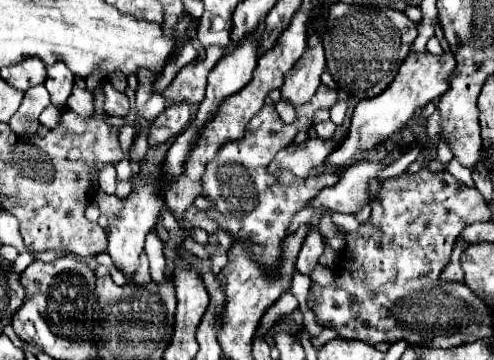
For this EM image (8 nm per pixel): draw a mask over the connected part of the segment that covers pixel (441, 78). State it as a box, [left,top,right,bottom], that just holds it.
[329,52,455,162]

